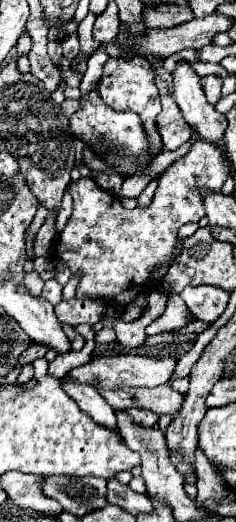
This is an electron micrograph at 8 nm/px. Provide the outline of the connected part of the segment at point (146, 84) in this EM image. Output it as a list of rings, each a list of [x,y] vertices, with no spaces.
[[[135,56],[133,60],[123,60],[123,58],[109,58],[109,62],[103,68],[103,76],[99,80],[99,94],[107,106],[113,110],[131,110],[141,116],[147,138],[151,142],[151,150],[159,152],[161,150],[161,140],[159,132],[155,128],[155,116],[161,112],[161,102],[159,102],[159,92],[155,88],[155,82],[151,80],[151,64],[143,60],[143,56]]]

